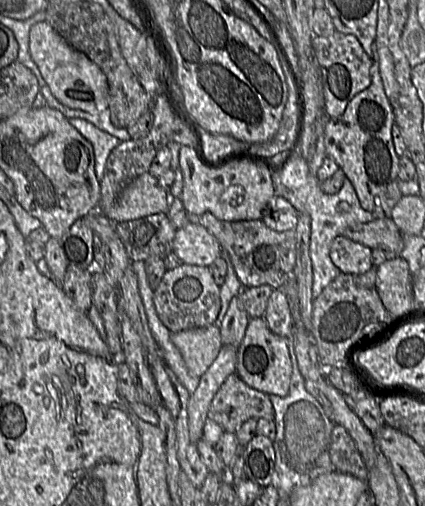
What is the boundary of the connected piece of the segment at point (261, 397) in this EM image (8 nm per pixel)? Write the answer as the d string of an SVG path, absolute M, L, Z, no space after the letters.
M231 374L215 394L208 418L226 432L235 433L249 419L273 420L269 395L248 386L237 374Z

